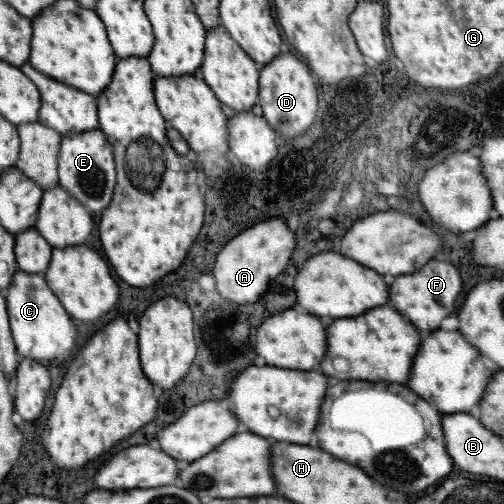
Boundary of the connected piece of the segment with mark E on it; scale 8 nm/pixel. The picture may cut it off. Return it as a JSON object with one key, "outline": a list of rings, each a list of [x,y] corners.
{"outline":[[[97,128],[80,133],[69,133],[60,137],[57,155],[57,184],[76,198],[87,210],[103,210],[109,204],[115,170],[113,170],[113,147]]]}

